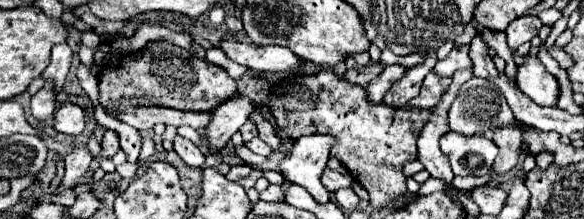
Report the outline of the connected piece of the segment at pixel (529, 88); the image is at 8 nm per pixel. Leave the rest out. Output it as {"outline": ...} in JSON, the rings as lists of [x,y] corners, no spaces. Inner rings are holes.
{"outline":[[[528,55],[526,63],[518,67],[518,89],[528,95],[536,105],[556,107],[558,105],[558,81],[546,67],[540,63],[536,55]]]}

